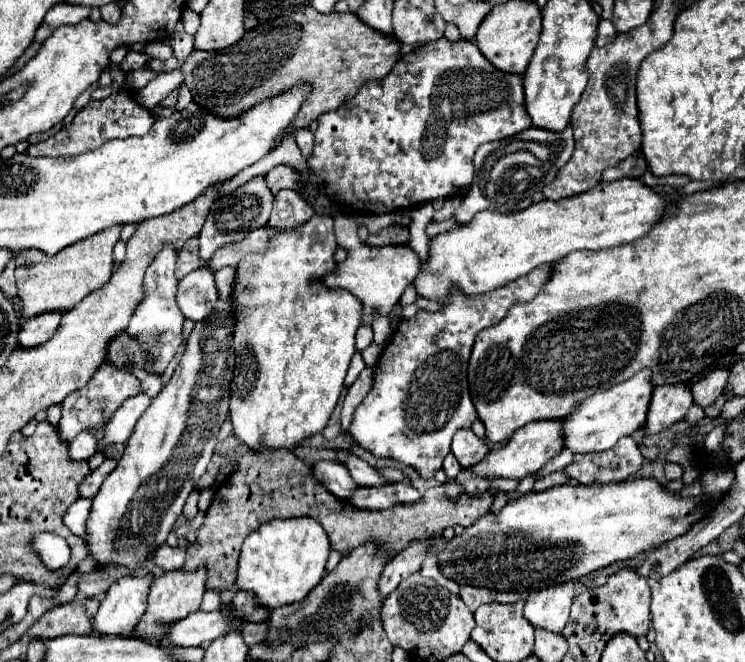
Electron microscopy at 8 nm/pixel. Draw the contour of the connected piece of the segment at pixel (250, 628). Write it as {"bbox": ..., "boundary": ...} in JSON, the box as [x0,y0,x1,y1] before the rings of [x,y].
{"bbox":[241,621,267,645],"boundary":[[[243,621],[241,623],[241,631],[245,635],[247,645],[255,645],[255,643],[263,643],[265,641],[265,633],[267,633],[267,623],[249,623]]]}

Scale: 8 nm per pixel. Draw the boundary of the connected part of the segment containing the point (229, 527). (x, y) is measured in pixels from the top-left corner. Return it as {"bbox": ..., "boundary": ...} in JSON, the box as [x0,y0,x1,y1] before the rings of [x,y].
{"bbox":[183,445,493,589],"boundary":[[[245,445],[239,449],[237,455],[237,469],[235,473],[219,485],[215,491],[213,503],[207,509],[205,521],[197,531],[195,543],[187,549],[187,561],[183,565],[185,571],[193,571],[197,567],[207,567],[207,589],[227,589],[237,577],[237,563],[239,563],[239,551],[249,533],[253,533],[259,523],[265,523],[273,517],[303,517],[309,515],[317,523],[323,525],[323,529],[329,535],[331,547],[349,553],[361,543],[377,541],[381,549],[393,557],[399,553],[411,539],[425,537],[429,533],[441,535],[445,527],[453,525],[471,525],[477,517],[485,515],[487,509],[493,505],[491,491],[479,493],[477,497],[471,497],[469,493],[463,493],[459,501],[447,501],[447,483],[431,487],[425,491],[425,495],[415,505],[393,505],[391,509],[383,511],[359,511],[353,505],[349,505],[343,499],[333,497],[313,475],[311,467],[299,461],[289,449],[261,449],[261,451],[245,451]]]}

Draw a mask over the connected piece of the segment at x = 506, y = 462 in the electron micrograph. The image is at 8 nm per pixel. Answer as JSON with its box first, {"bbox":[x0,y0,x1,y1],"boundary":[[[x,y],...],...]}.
{"bbox":[473,419,563,479],"boundary":[[[563,419],[559,421],[533,421],[527,423],[523,429],[519,429],[505,447],[487,453],[473,471],[483,477],[509,477],[509,479],[523,479],[525,475],[537,473],[545,463],[549,463],[555,455],[559,455],[563,449]]]}

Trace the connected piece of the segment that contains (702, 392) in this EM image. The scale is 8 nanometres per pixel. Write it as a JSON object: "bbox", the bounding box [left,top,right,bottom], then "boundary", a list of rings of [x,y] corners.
{"bbox":[691,365,729,407],"boundary":[[[723,365],[723,367],[717,367],[717,369],[709,371],[703,379],[699,379],[691,387],[693,397],[695,397],[695,403],[701,405],[701,407],[711,405],[723,393],[723,389],[727,385],[727,377],[729,377],[729,367]]]}

